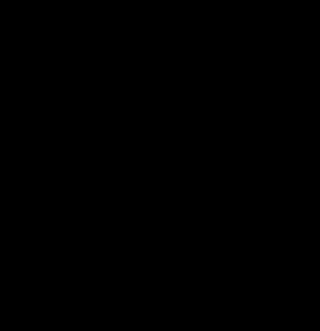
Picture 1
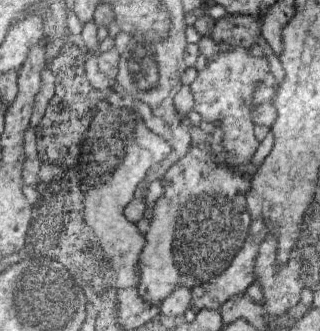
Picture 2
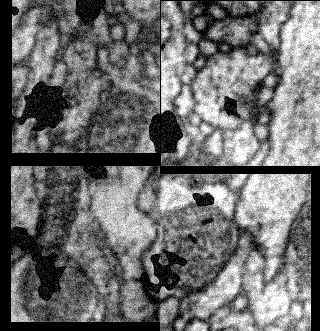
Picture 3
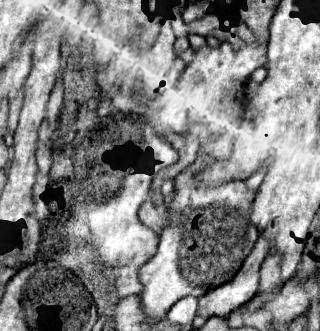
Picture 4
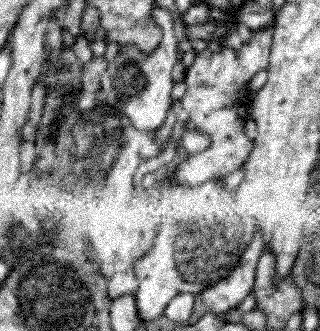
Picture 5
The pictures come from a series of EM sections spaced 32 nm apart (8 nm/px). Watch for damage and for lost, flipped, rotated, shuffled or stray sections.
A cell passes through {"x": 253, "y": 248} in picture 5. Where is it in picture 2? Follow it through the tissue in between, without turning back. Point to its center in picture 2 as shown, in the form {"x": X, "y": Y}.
{"x": 240, "y": 275}

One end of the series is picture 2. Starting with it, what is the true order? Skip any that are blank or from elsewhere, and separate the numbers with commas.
2, 3, 4, 5

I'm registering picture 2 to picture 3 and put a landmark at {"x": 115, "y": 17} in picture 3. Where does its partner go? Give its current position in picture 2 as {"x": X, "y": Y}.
{"x": 104, "y": 30}

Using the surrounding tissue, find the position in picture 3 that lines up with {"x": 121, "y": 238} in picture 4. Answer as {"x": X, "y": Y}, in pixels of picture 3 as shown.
{"x": 121, "y": 224}

